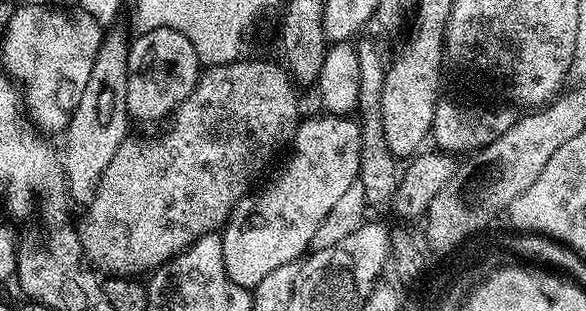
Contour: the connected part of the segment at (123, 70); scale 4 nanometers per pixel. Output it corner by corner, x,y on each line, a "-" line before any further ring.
110,30
103,36
101,47
94,58
93,69
90,72
90,79
86,84
86,89
82,92
82,97
78,100
78,105
73,111
67,125
66,134
63,136
64,147
62,155
64,160
64,175
68,178
68,189
71,200
82,204
82,207
89,206
93,197
96,196
96,187
114,153
122,145
122,141
129,138
128,123
130,116
126,105
126,81
128,80
128,49
130,46
129,36
124,36
120,31

